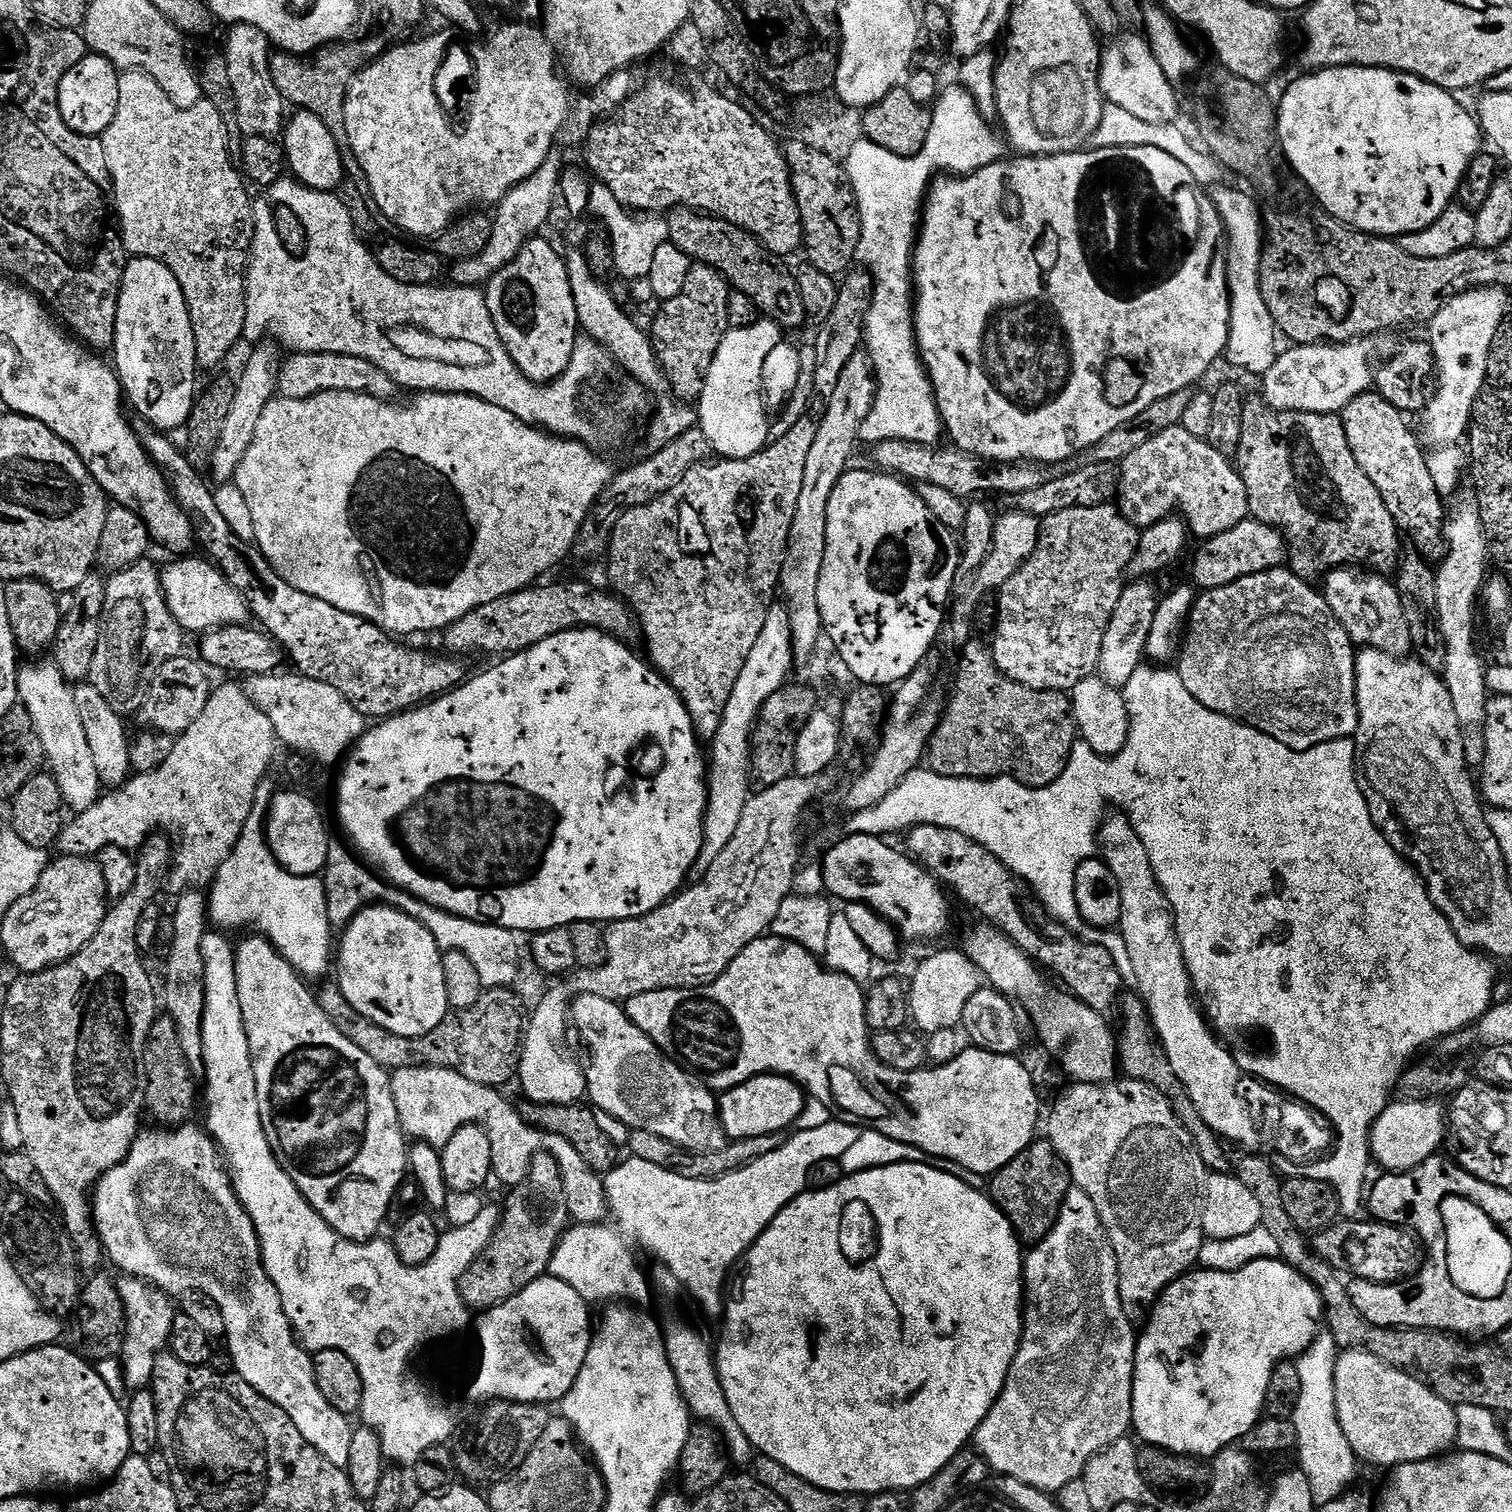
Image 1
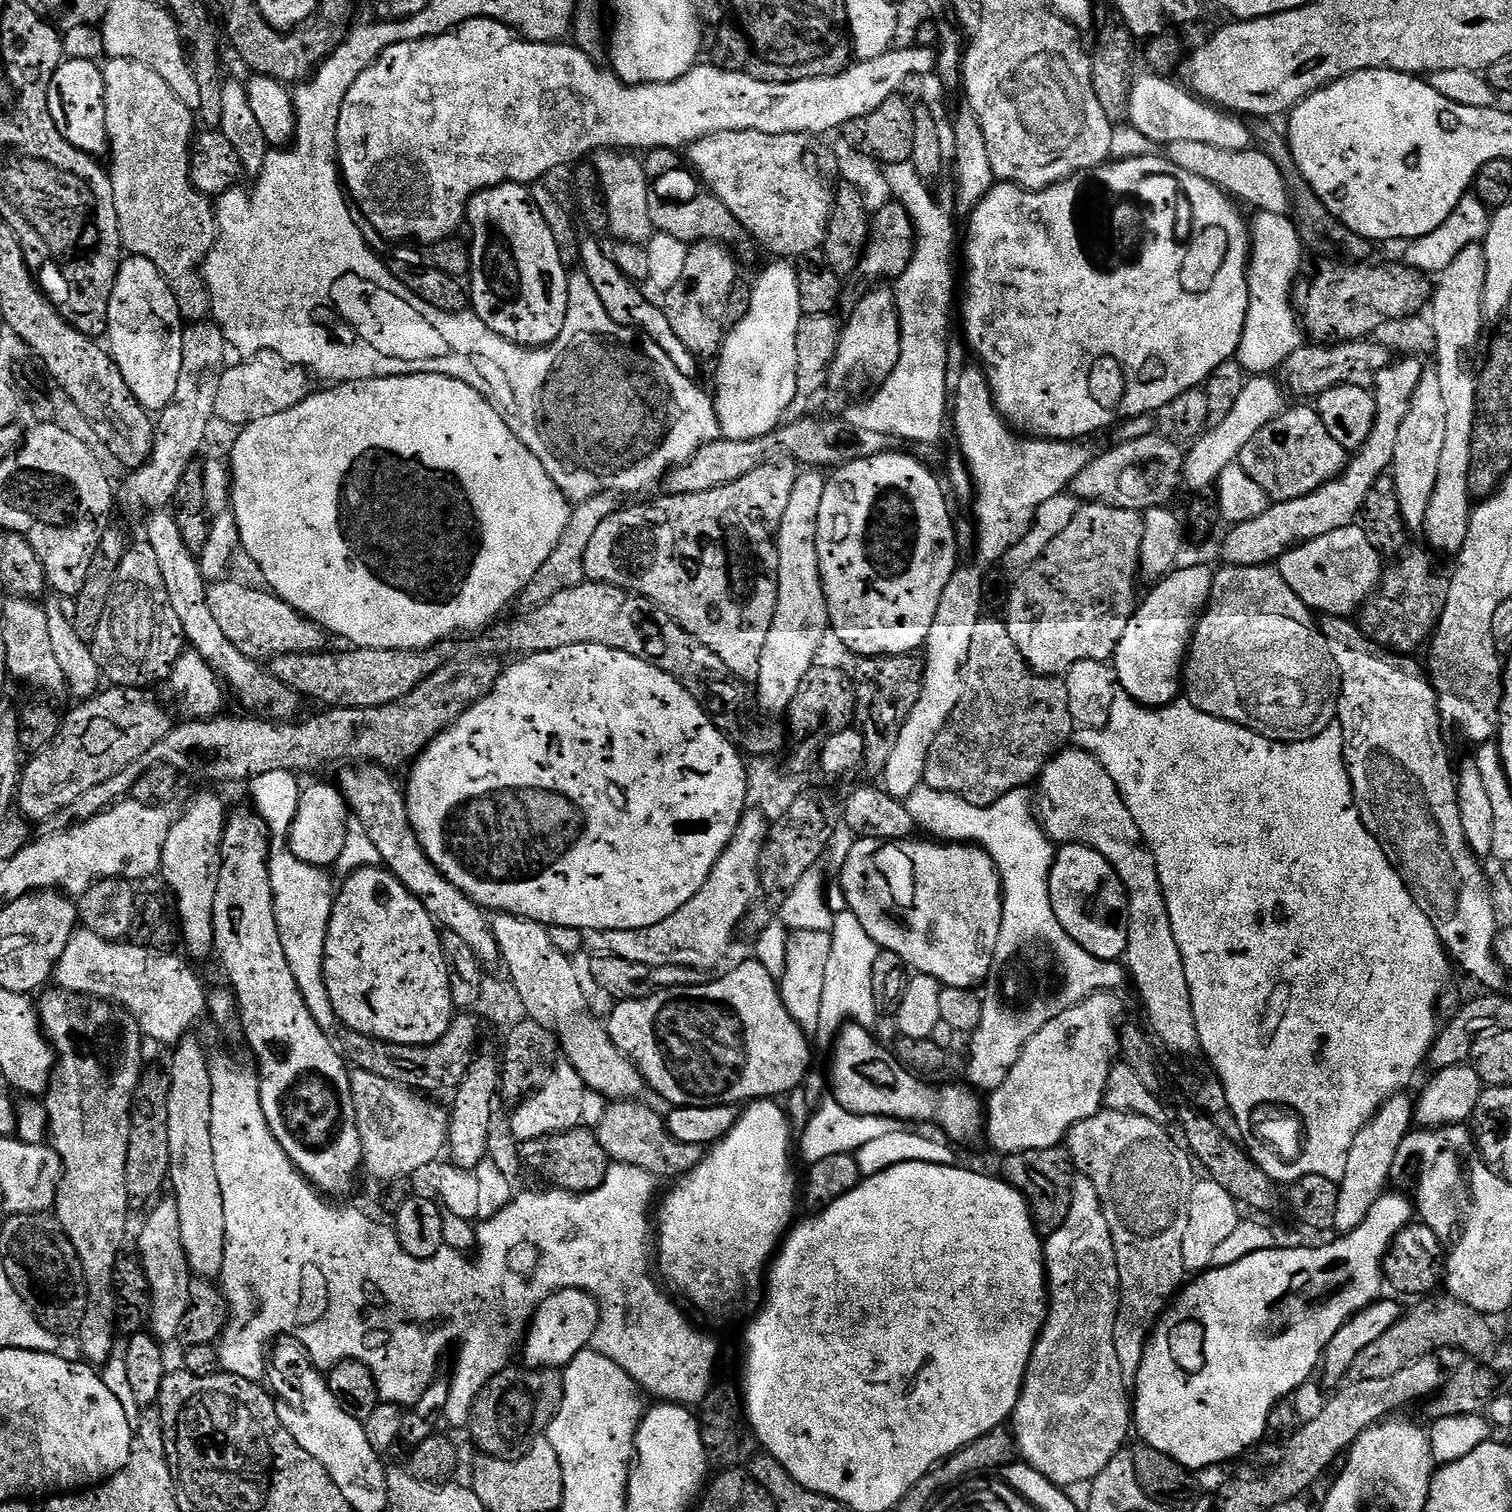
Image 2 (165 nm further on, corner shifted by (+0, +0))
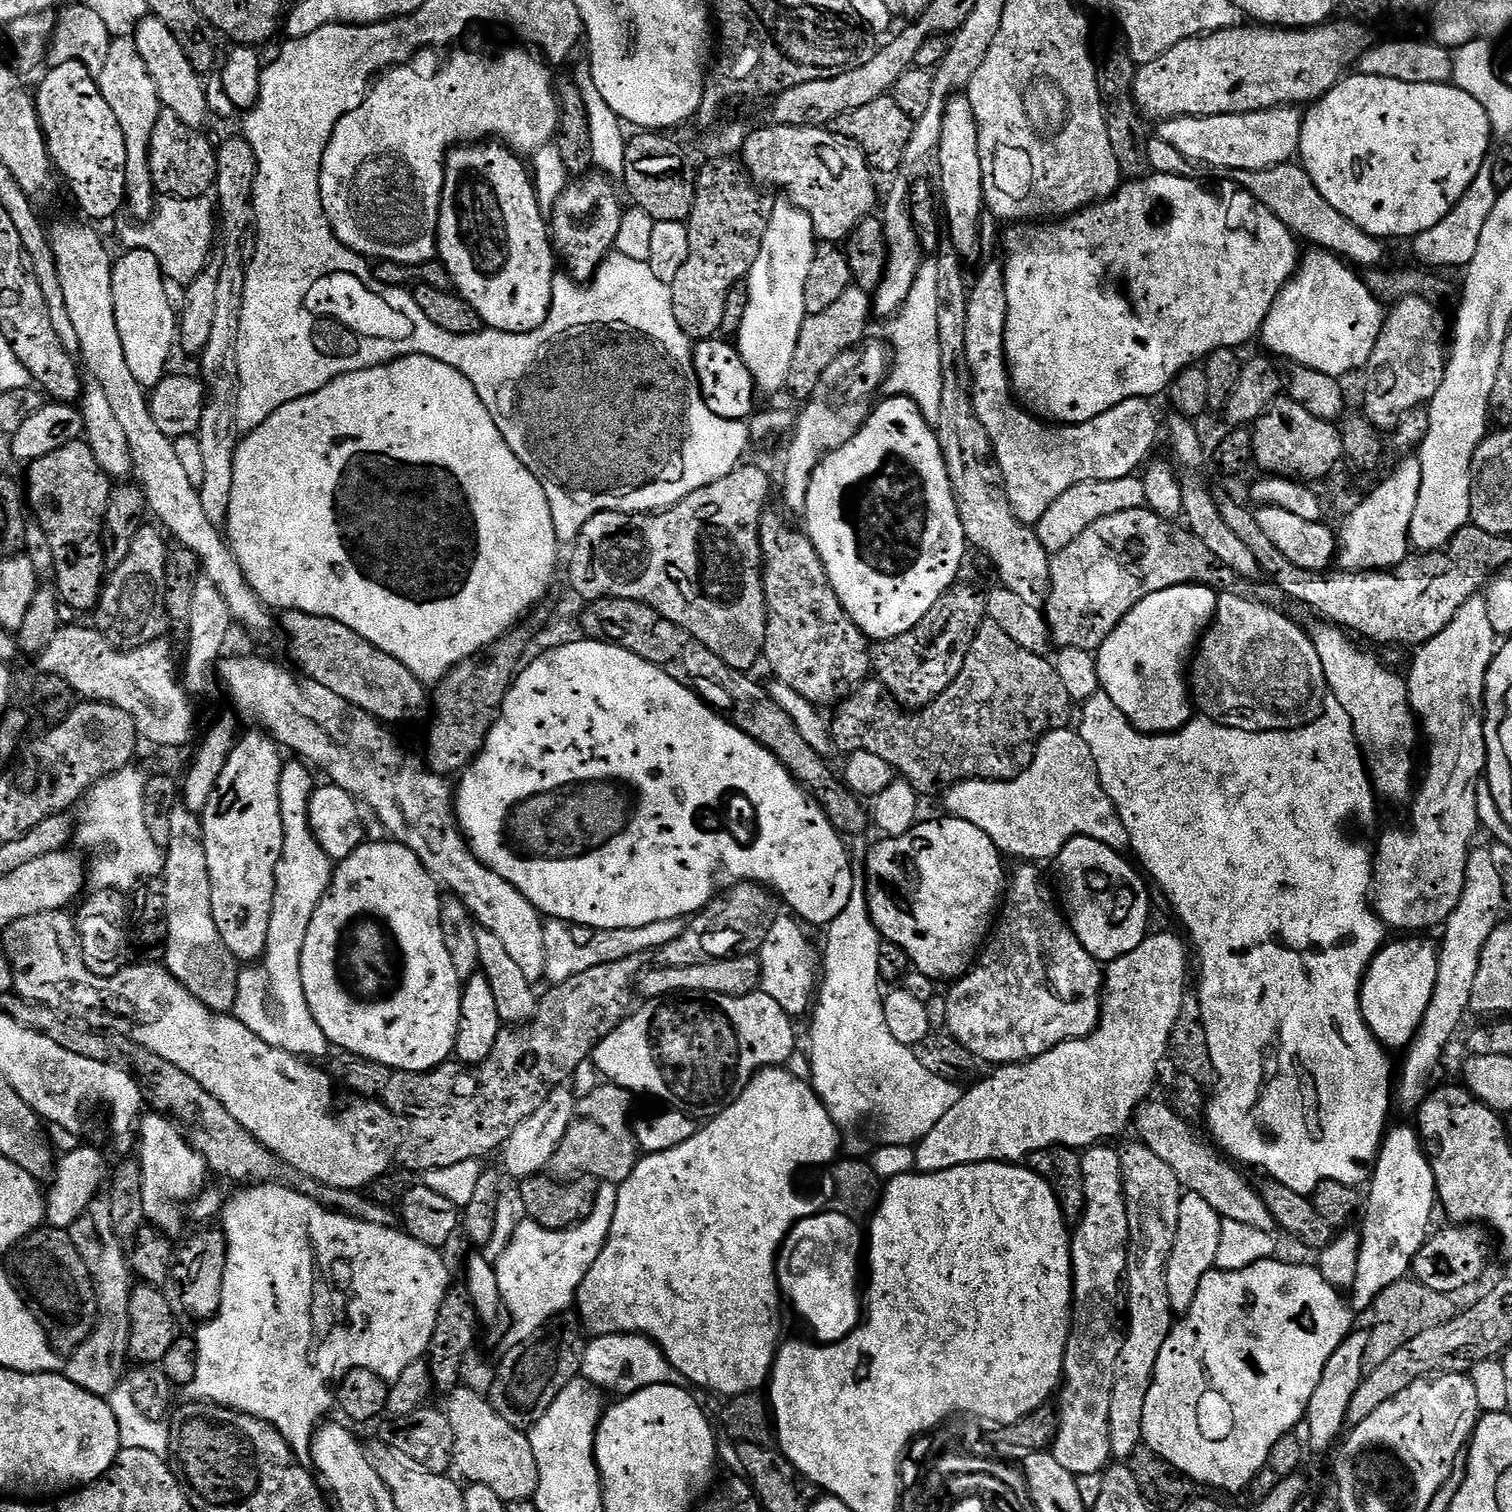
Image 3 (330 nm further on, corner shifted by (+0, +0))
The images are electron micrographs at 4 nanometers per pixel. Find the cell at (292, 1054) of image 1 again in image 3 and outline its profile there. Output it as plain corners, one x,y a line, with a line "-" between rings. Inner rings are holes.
255,731
239,737
202,813
214,926
240,962
263,957
274,906
276,867
284,845
280,775
286,760
267,732

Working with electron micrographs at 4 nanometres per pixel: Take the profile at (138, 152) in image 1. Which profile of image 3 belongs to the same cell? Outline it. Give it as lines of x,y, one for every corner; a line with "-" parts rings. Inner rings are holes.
133,37
113,39
98,83
102,98
106,98
110,110
114,110
114,118
118,118
118,126
122,126
122,134
126,138
126,208
136,215
133,217
137,221
143,222
152,215
158,203
152,187
148,151
162,105
158,86
154,86
154,78
150,78
150,70
146,70
146,62
142,62
142,54
138,54
138,46

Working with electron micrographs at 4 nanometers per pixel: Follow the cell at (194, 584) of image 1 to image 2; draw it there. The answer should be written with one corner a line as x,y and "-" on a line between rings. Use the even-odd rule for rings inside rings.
232,579
215,581
208,589
208,601
214,618
218,618
218,626
222,626
222,634
226,634
242,654
257,662
268,662
273,656
319,652
325,647
325,629
315,620
309,620
271,590
247,588

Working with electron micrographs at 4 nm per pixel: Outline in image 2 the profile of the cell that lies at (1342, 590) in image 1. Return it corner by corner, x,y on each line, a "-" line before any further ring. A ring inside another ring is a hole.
1353,526
1334,530
1334,534
1322,534
1322,538
1314,538
1309,544
1297,544
1291,548
1278,561
1278,571
1282,578
1302,598
1302,602
1307,608
1312,609
1313,613
1321,614
1325,617
1342,616
1351,617
1352,611
1363,605
1377,591
1378,585
1382,580
1382,567
1380,568
1381,553
1366,538
1363,527

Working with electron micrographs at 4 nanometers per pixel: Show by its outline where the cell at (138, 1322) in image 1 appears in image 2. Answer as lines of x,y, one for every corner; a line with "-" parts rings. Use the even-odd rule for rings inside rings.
175,1199
163,1200
141,1226
136,1244
140,1247
139,1262
148,1279
148,1293
152,1296
152,1308
148,1312
150,1332
161,1345
168,1346
171,1340
176,1342
180,1339
182,1318
186,1318
186,1310
190,1306
190,1282
194,1277
180,1237
178,1206

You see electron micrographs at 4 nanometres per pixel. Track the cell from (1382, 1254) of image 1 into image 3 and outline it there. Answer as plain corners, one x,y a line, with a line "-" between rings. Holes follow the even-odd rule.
1480,1226
1448,1227
1452,1228
1437,1227
1429,1235
1427,1242
1412,1259
1410,1276
1422,1286
1430,1286
1430,1290
1457,1294
1456,1292
1478,1283
1483,1278
1484,1271
1488,1268
1489,1233

